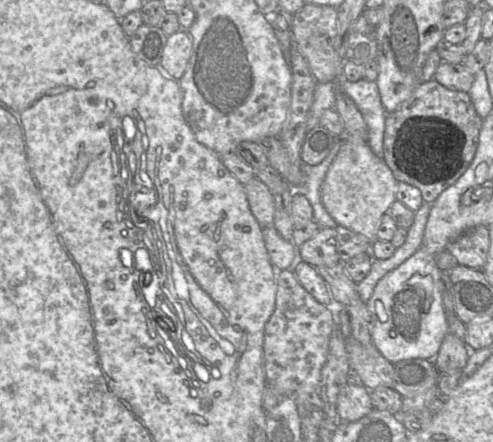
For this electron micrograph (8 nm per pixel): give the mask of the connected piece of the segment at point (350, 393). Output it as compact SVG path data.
M358 380L348 381L338 396L339 422L355 422L368 415L373 410L370 392Z

